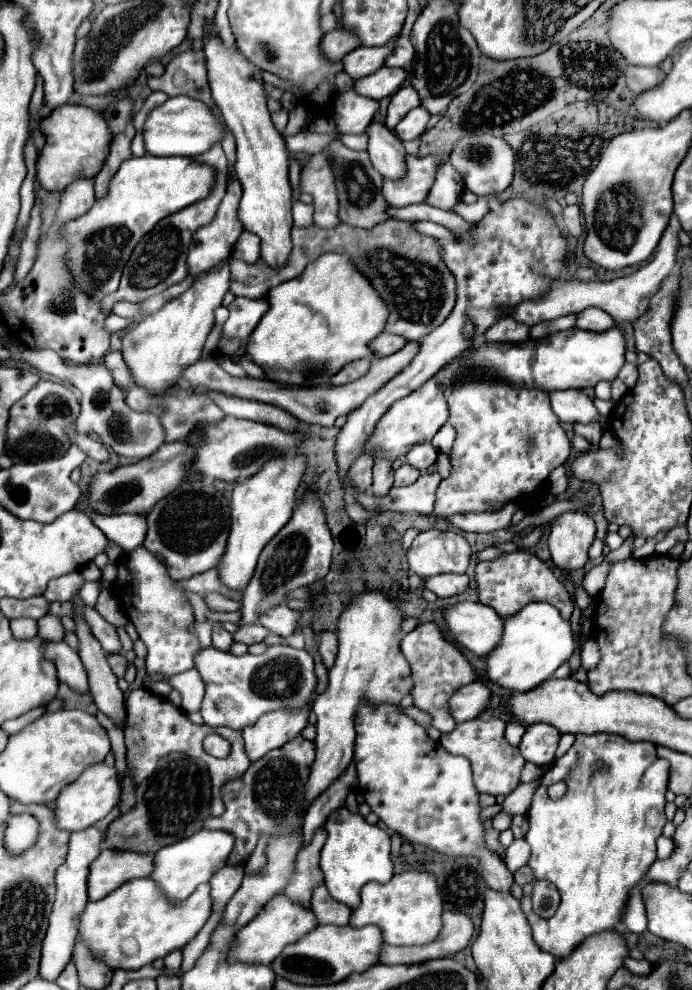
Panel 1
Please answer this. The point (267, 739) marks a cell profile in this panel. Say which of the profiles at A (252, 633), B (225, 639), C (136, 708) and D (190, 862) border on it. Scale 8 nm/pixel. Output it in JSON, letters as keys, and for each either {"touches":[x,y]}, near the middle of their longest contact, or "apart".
{"A":"apart","B":"apart","C":{"touches":[244,748]},"D":"apart"}

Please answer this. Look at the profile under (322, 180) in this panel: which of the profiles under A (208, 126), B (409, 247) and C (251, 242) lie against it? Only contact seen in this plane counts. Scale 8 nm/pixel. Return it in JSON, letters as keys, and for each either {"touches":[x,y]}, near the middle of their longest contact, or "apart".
{"A":"apart","B":{"touches":[323,227]},"C":"apart"}

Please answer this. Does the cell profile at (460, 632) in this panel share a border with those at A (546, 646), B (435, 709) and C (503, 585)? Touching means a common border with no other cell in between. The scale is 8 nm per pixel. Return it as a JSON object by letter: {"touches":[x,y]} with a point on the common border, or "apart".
{"A":{"touches":[500,640]},"B":{"touches":[455,642]},"C":{"touches":[491,607]}}

